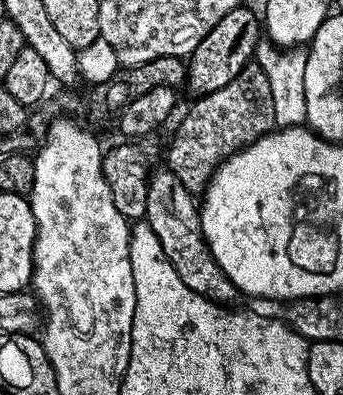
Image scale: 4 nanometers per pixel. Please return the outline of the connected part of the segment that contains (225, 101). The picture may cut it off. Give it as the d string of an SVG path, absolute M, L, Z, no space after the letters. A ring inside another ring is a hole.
M256 64L241 68L225 88L217 88L194 101L171 138L165 166L174 172L181 184L185 184L190 194L199 196L215 175L216 166L226 162L238 150L244 150L263 134L270 134L276 129L276 124L269 78Z

